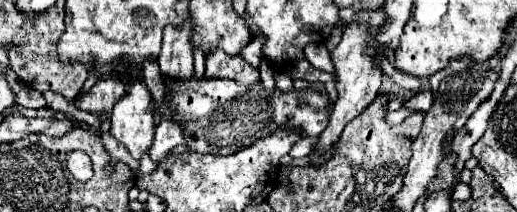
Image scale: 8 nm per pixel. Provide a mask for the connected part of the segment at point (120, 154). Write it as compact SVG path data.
M102 121L100 123L100 129L102 131L102 143L104 143L104 147L108 149L108 153L112 155L112 159L114 159L114 161L124 161L132 171L136 171L136 169L140 167L138 159L134 159L134 157L130 155L130 151L128 151L120 141L116 141L116 139L110 135L110 121Z

